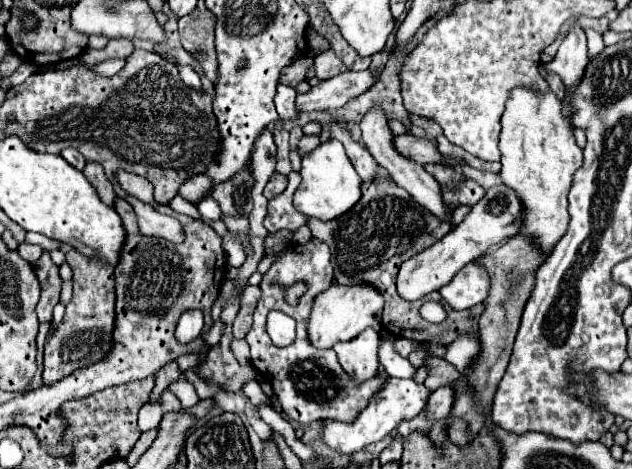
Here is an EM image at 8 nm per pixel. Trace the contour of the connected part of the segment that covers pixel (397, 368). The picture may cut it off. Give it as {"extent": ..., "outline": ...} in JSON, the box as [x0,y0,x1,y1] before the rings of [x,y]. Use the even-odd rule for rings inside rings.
{"extent":[379,330,415,378],"outline":[[[381,330],[381,342],[379,342],[379,362],[383,366],[383,370],[389,376],[395,378],[413,378],[415,368],[409,364],[407,358],[399,356],[399,352],[393,346],[393,338],[389,338],[391,334]]]}

